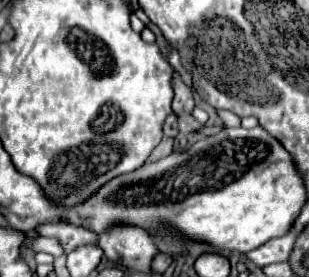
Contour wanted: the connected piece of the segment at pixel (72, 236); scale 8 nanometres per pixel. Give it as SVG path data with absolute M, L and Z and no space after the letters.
M44 222L36 228L36 232L40 236L56 236L66 252L72 252L74 246L96 242L96 238L98 238L94 232L68 224L68 222Z

